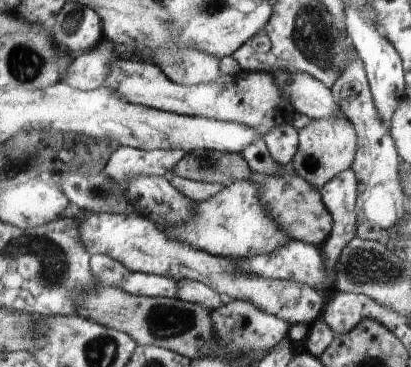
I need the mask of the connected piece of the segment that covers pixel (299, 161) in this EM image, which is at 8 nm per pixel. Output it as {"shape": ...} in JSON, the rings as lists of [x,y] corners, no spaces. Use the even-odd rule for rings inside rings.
{"shape":[[[344,117],[312,119],[308,126],[299,130],[299,147],[292,162],[296,174],[322,190],[329,180],[353,166],[357,159],[358,133],[353,122]]]}

